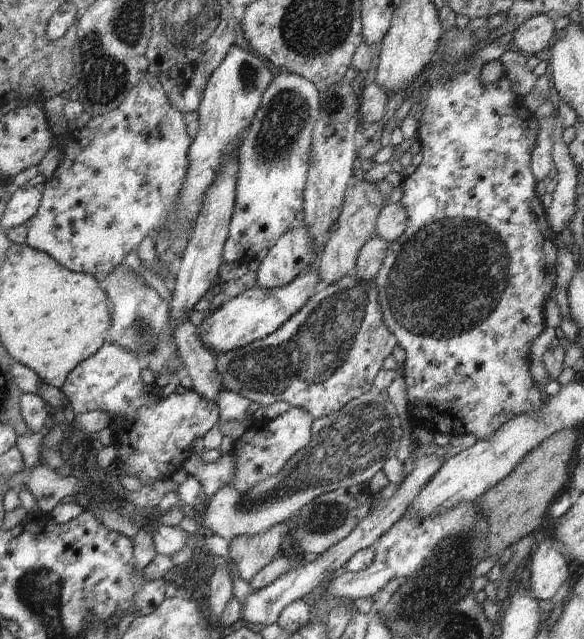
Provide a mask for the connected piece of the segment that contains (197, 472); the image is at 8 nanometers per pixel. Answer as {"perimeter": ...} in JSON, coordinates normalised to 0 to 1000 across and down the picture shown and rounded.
{"perimeter":[[[336,707],[313,726],[324,743],[334,745],[356,781],[366,775],[380,761],[394,759],[401,737],[401,715],[396,707],[380,712],[378,718],[366,725],[341,721],[342,712]]]}

